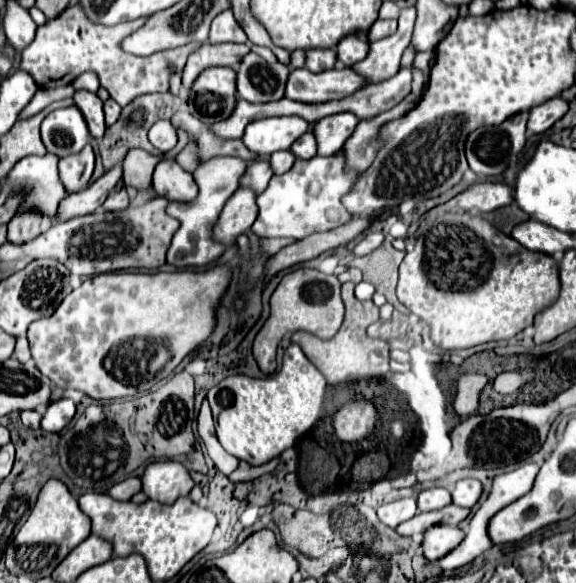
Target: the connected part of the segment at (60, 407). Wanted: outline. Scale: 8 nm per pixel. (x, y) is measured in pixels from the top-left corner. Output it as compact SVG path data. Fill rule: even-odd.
M59 399L49 403L43 421L41 421L41 429L49 431L49 433L59 433L75 415L75 403L71 399Z

